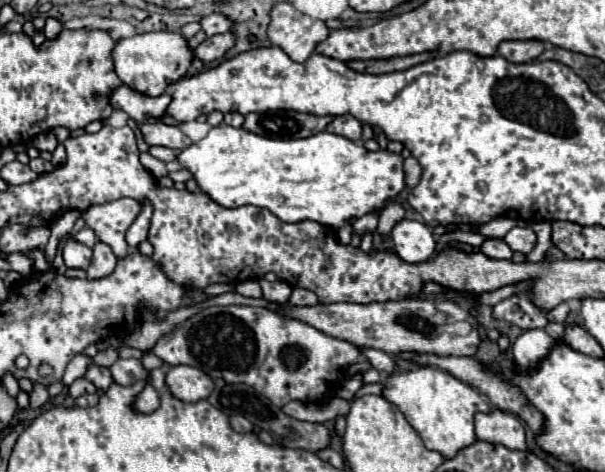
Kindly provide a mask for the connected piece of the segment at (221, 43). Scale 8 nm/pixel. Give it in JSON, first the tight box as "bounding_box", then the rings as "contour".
{"bounding_box":[196,31,236,63],"contour":[[[232,31],[228,33],[222,33],[222,35],[212,35],[208,37],[204,43],[200,43],[196,47],[196,57],[202,59],[204,63],[210,63],[210,61],[216,61],[220,59],[228,49],[232,49],[236,41],[236,35]]]}

